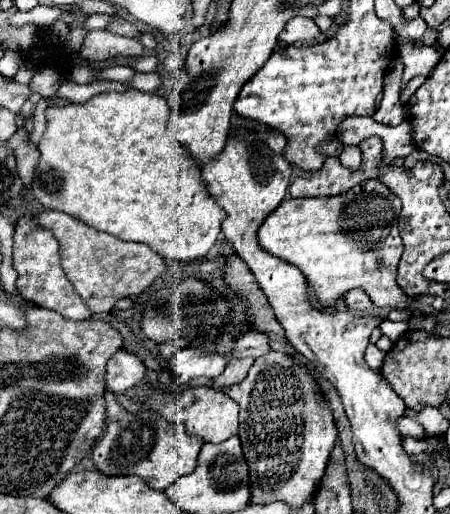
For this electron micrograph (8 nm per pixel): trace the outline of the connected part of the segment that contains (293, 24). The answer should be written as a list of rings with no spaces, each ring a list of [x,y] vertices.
[[[296,16],[296,18],[288,20],[288,24],[280,32],[278,40],[284,44],[292,44],[292,42],[300,42],[300,40],[312,40],[318,34],[320,34],[320,30],[314,24],[314,20],[308,20],[304,16]]]

